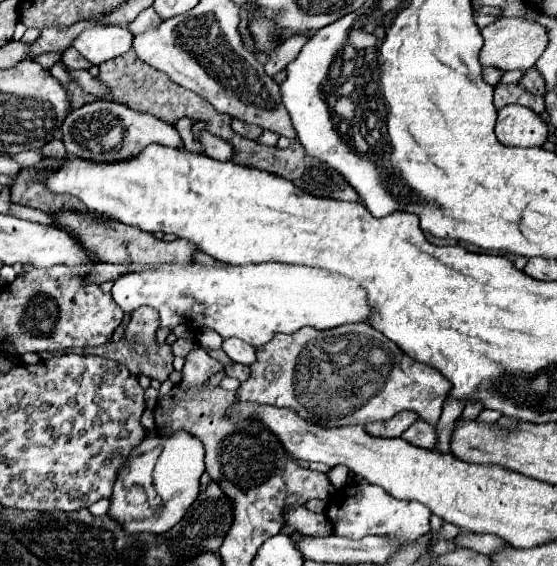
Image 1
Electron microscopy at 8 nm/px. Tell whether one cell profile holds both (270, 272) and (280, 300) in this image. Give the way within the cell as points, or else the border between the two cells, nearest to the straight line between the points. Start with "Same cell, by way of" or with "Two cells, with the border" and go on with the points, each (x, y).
Same cell, by way of (275, 286)

